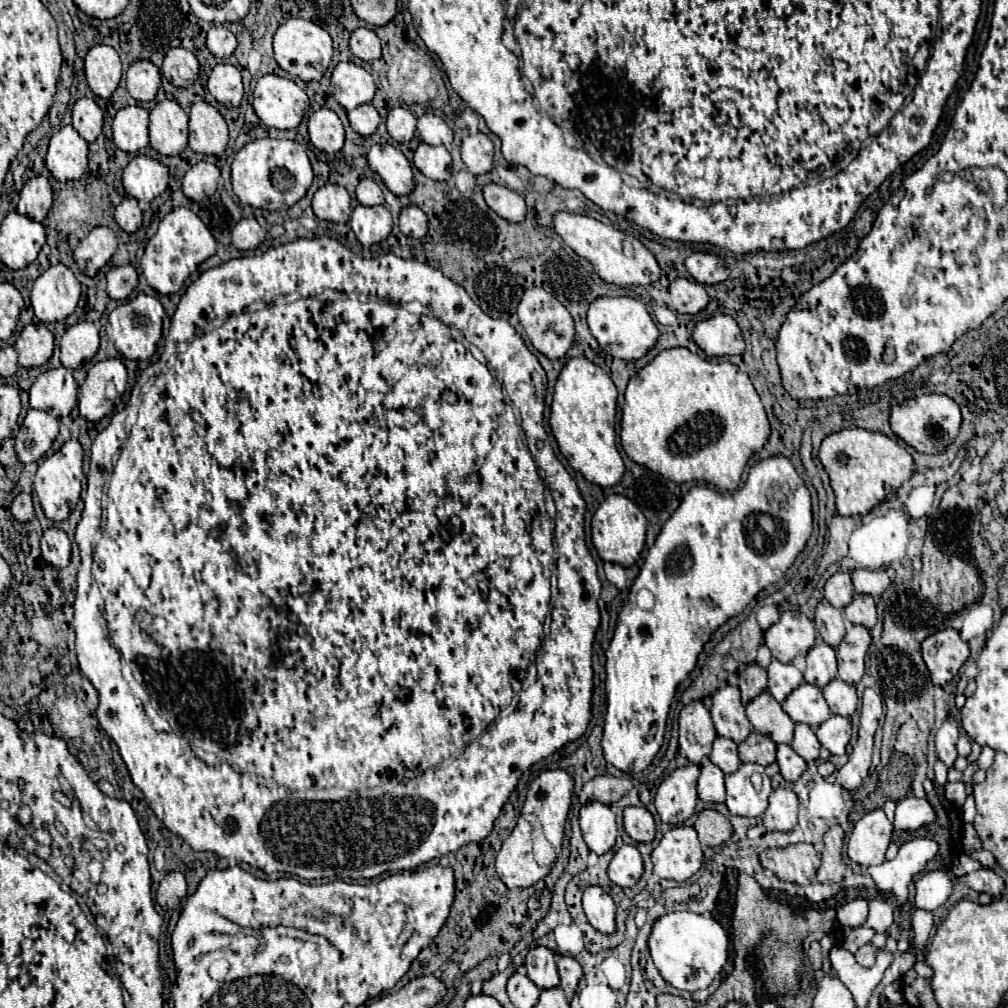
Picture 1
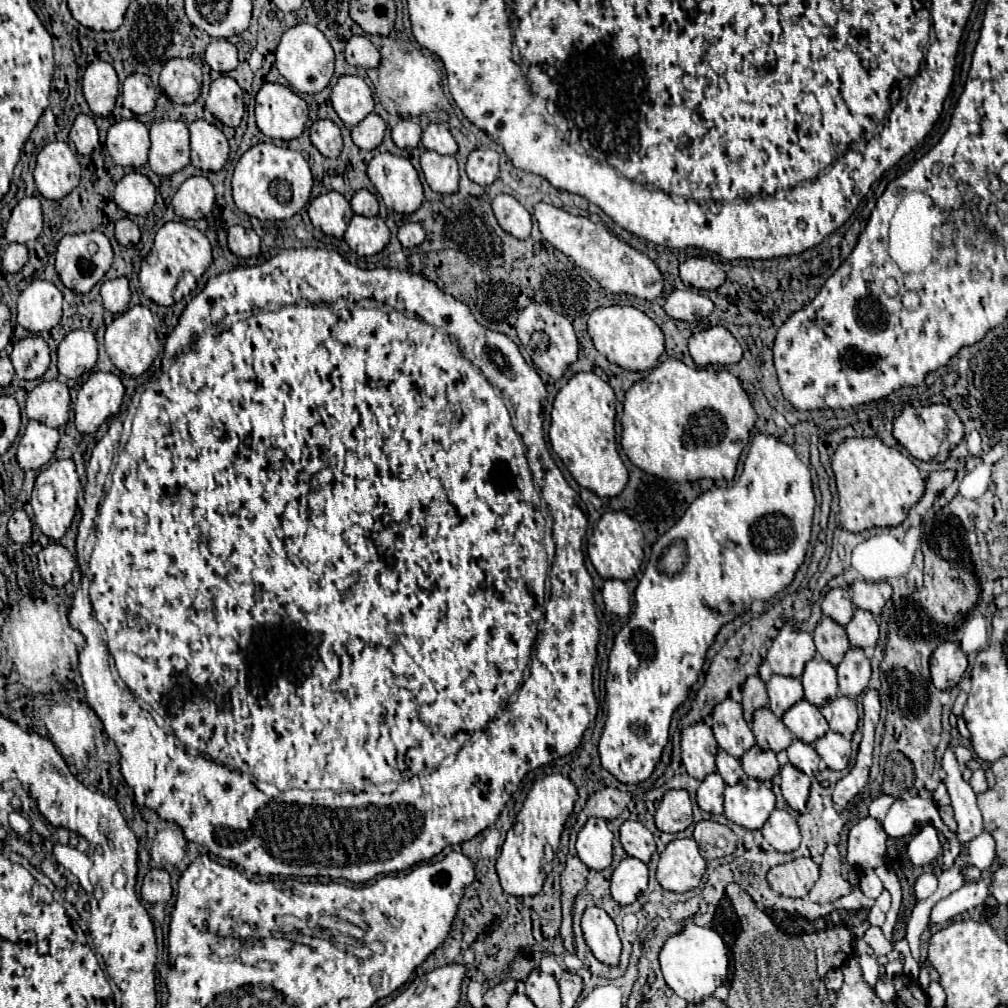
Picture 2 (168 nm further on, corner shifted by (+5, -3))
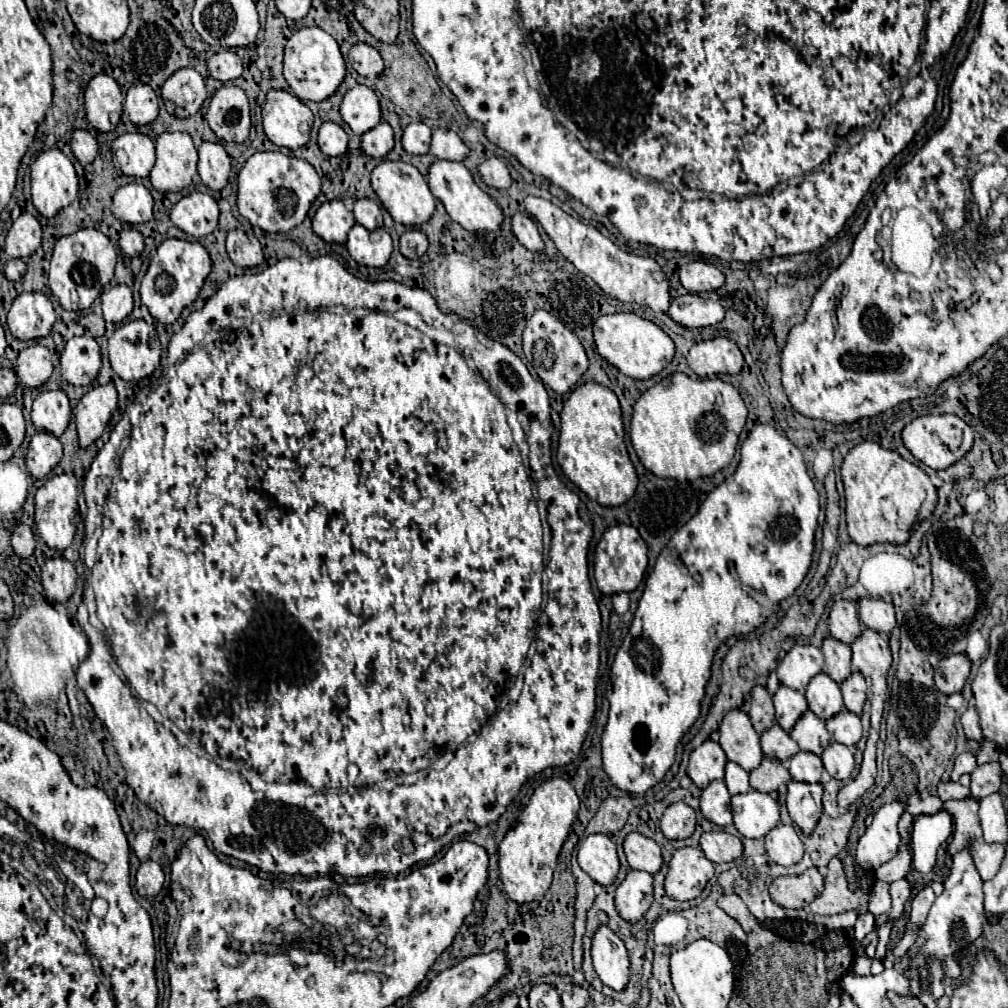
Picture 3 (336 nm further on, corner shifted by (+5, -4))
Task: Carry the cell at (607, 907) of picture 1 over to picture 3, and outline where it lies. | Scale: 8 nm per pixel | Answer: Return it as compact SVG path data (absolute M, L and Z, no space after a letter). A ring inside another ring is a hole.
M600 926L592 942L594 970L604 986L622 992L630 980L630 960L624 942L608 928Z

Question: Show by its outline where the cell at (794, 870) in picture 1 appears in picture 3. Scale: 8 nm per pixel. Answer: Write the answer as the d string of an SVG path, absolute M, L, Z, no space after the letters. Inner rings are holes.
M816 868L802 876L780 876L770 886L770 898L782 908L806 908L824 890L824 878Z

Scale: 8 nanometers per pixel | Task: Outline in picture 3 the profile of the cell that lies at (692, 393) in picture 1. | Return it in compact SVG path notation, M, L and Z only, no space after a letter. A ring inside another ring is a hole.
M672 374L634 404L630 438L644 468L658 478L696 480L712 476L732 462L746 414L744 400L732 384L720 378L692 380L686 374Z

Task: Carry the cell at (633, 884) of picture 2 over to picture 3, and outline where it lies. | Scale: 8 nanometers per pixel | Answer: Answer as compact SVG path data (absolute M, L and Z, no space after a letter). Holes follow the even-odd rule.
M630 870L616 890L616 910L626 922L638 922L652 906L652 874Z

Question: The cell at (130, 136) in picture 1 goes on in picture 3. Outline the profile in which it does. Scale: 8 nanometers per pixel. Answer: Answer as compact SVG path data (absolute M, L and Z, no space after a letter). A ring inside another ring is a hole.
M138 132L118 136L112 144L112 156L116 168L134 178L146 178L156 162L154 142Z

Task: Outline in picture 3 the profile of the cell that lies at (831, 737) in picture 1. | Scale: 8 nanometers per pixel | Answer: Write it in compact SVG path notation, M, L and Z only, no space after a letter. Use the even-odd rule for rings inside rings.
M832 742L824 752L822 752L822 762L828 774L836 780L848 780L852 770L854 770L854 754L850 752L848 746L840 746L838 742Z

